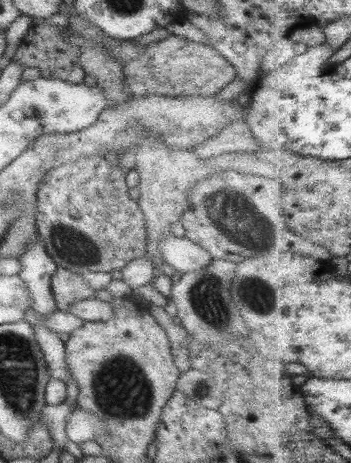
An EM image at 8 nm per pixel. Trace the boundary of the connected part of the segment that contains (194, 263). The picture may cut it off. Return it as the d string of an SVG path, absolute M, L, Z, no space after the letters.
M167 235L163 237L163 241L157 243L165 263L179 273L200 270L213 259L204 248L184 236Z

